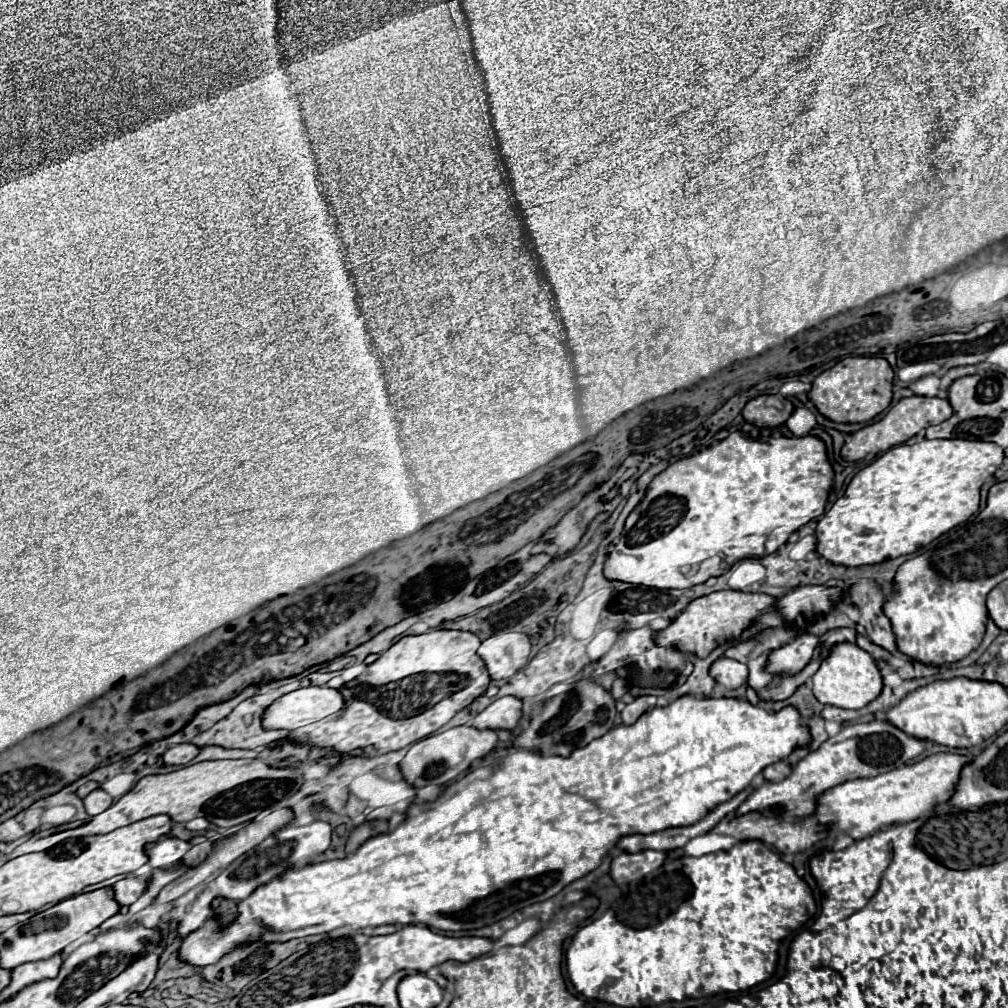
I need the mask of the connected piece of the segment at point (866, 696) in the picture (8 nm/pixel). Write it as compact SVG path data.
M840 642L832 646L830 654L820 662L820 668L812 676L812 692L822 704L838 708L864 708L882 692L882 674L876 660L856 644Z

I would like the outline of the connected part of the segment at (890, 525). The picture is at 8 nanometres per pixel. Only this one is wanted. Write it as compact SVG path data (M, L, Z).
M922 440L916 444L900 444L884 452L876 462L862 468L848 484L842 498L818 518L816 538L818 554L832 564L840 566L866 566L878 564L888 558L898 558L916 552L920 546L930 544L940 534L966 522L980 508L980 486L1002 464L1004 452L994 442L984 440Z

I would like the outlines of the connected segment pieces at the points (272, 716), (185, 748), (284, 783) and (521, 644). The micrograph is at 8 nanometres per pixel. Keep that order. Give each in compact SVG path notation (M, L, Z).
M308 686L276 698L262 714L264 730L294 730L342 708L342 696L328 686Z
M184 742L184 744L176 744L176 746L168 748L162 754L162 760L164 760L166 766L186 766L198 756L198 752L200 752L198 746Z
M214 760L214 762L198 762L186 768L180 768L170 774L160 776L144 776L136 782L136 786L124 794L118 802L114 802L108 810L98 816L90 817L83 824L70 828L62 827L40 830L32 834L30 840L16 848L16 856L28 852L42 852L70 838L83 838L94 834L108 834L120 826L128 826L132 822L166 814L172 822L188 822L196 816L204 816L210 824L218 828L238 826L248 822L248 818L238 818L242 814L264 810L274 802L286 798L302 786L302 774L290 768L270 768L262 760Z
M498 632L486 638L478 654L486 662L492 680L508 680L528 664L530 638L520 632Z

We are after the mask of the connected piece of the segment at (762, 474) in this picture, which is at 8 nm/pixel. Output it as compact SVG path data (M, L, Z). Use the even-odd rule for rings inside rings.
M736 430L722 442L670 464L650 482L646 496L630 512L620 542L608 554L604 576L660 590L692 588L710 576L722 576L738 560L764 558L776 552L792 532L822 516L832 480L834 470L820 438L780 436L760 442Z

